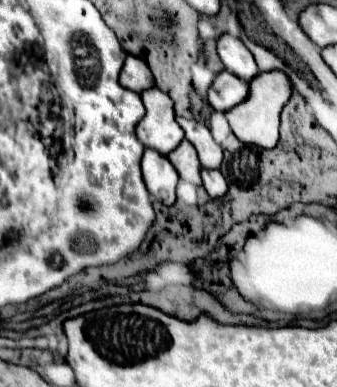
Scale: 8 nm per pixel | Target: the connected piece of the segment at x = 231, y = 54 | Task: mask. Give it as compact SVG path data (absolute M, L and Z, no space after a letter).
M223 34L217 40L217 52L219 52L219 58L225 64L225 68L231 74L235 74L237 78L251 82L253 76L257 76L259 68L253 60L253 54L243 46L243 42L239 38Z

